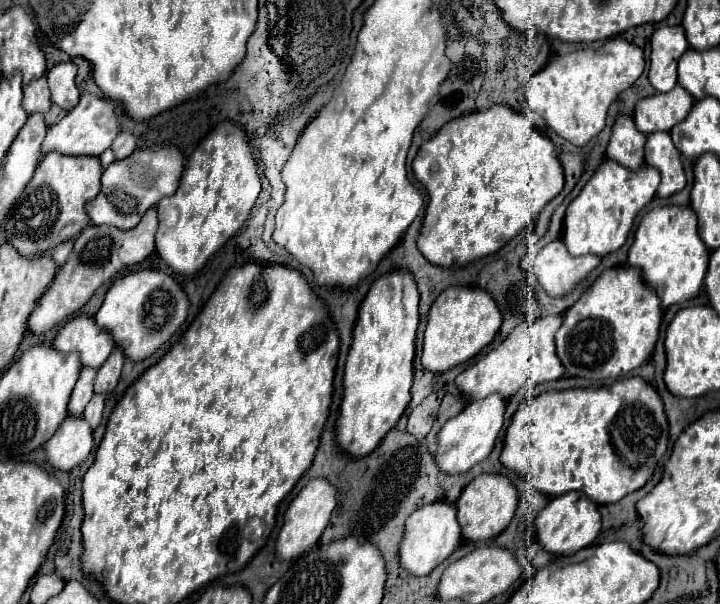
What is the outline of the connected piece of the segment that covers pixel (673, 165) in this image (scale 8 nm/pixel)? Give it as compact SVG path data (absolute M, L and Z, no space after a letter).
M668 132L648 134L646 146L644 146L644 160L646 164L654 166L662 174L662 182L656 190L658 198L668 198L686 186L686 176L680 162L680 154Z

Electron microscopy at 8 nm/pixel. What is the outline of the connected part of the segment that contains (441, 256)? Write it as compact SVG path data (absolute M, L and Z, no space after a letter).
M502 104L446 122L420 146L412 168L428 192L418 248L428 262L444 268L462 268L498 252L564 186L552 140L536 132L528 116Z

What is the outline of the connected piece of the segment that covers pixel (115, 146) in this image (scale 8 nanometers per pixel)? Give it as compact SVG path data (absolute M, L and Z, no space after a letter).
M120 132L112 142L112 150L116 154L116 160L124 160L136 150L136 138L130 132Z

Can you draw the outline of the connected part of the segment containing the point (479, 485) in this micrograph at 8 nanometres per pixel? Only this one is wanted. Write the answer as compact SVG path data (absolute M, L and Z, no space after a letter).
M482 474L474 478L460 494L456 508L458 508L458 522L462 526L462 536L472 542L496 538L512 520L518 506L518 492L506 476L500 474Z

